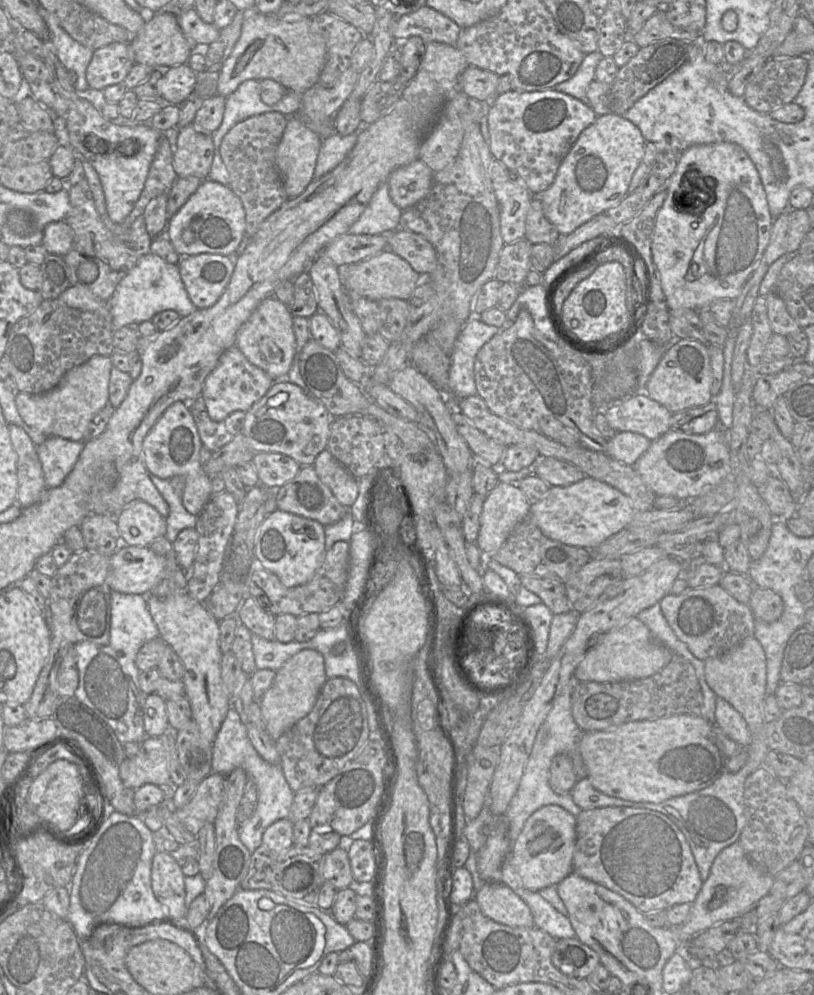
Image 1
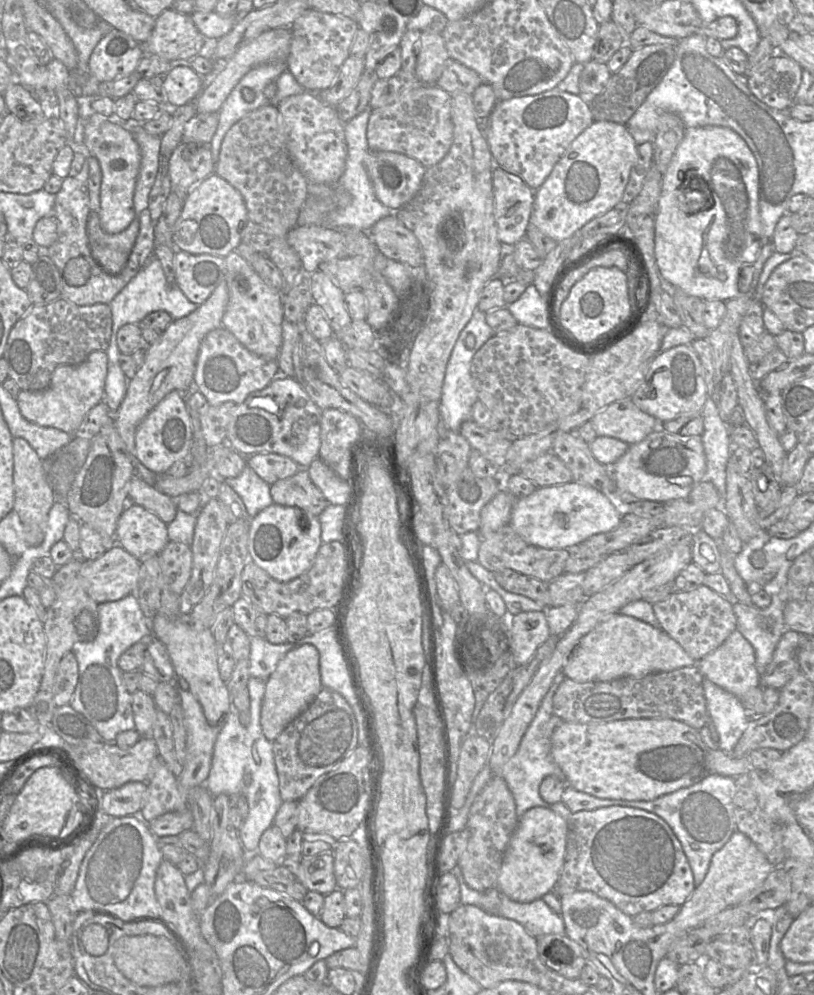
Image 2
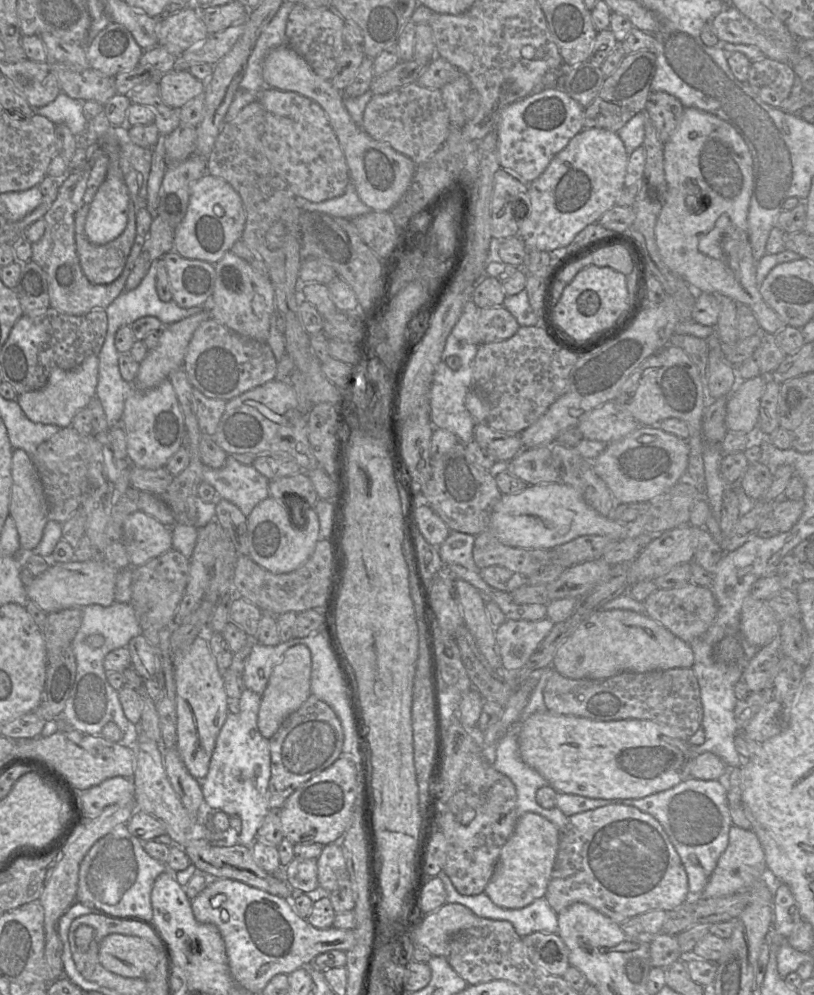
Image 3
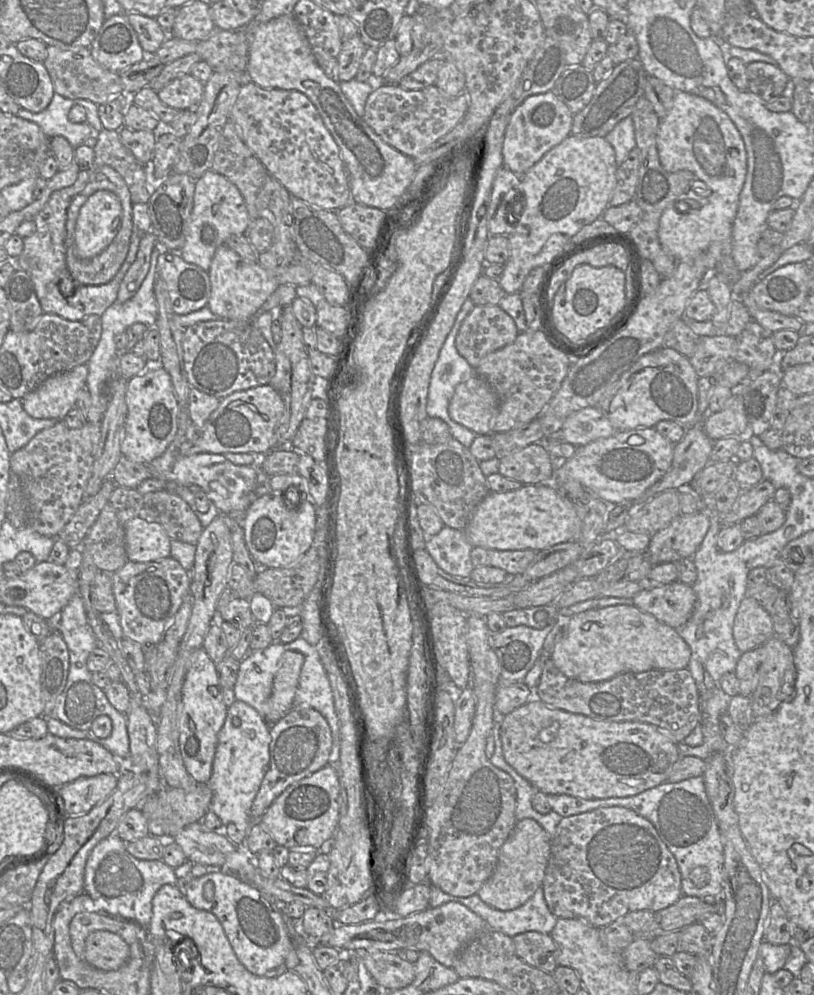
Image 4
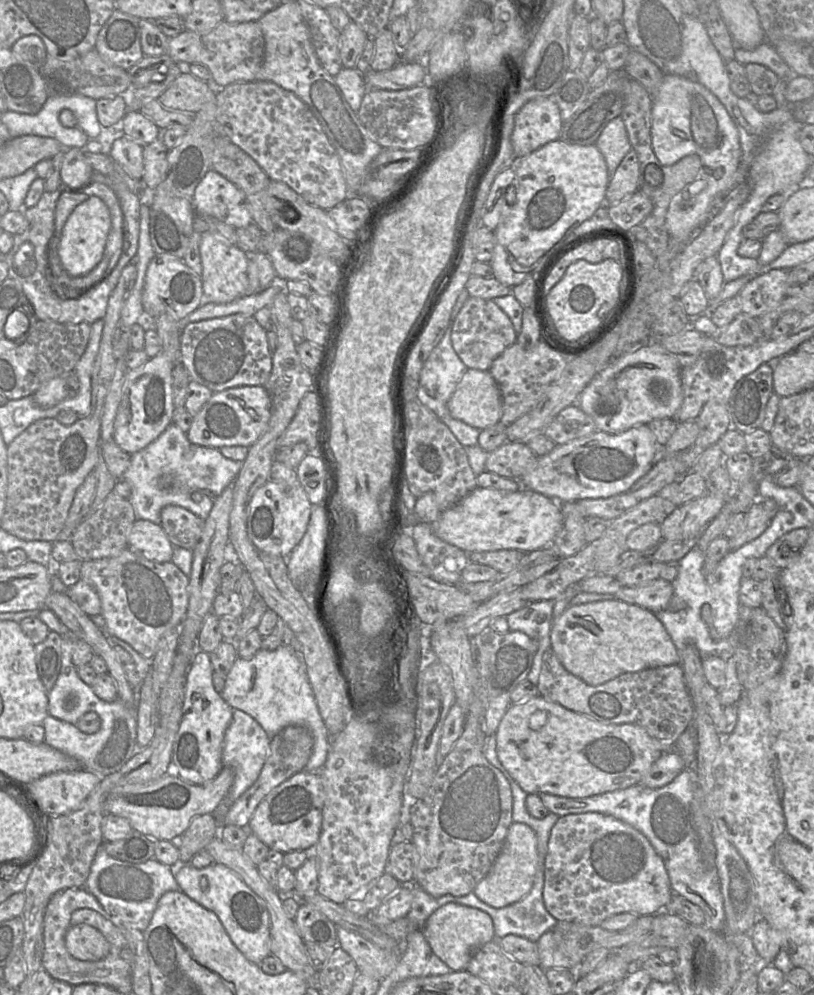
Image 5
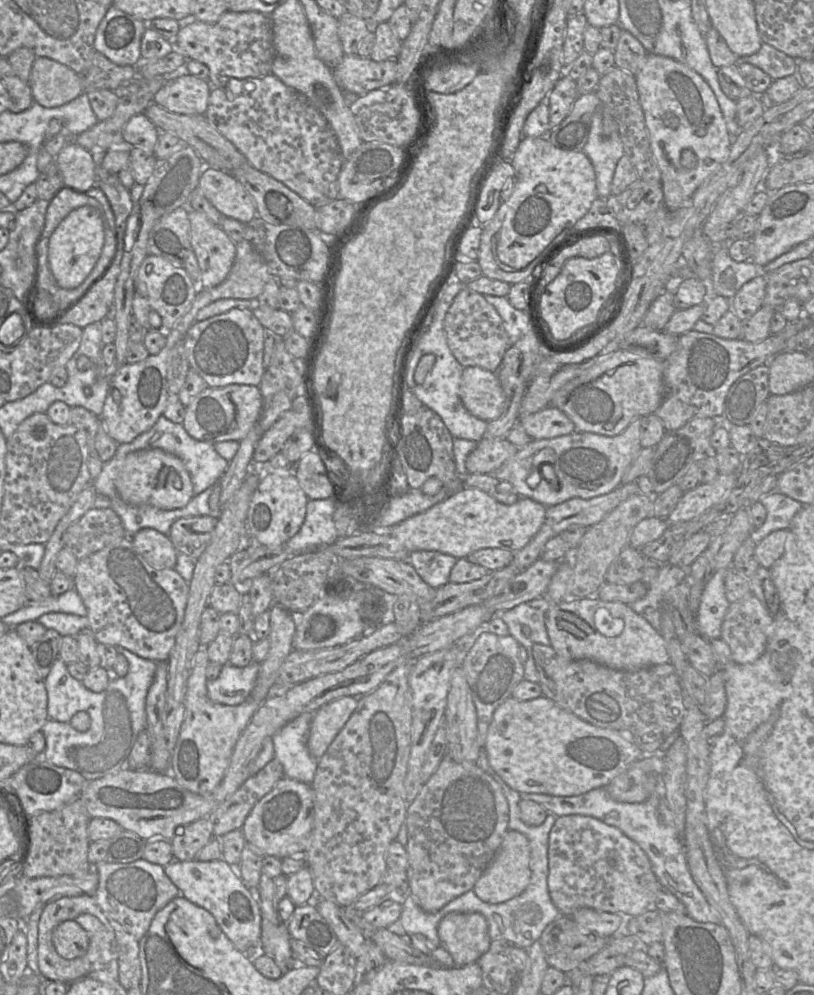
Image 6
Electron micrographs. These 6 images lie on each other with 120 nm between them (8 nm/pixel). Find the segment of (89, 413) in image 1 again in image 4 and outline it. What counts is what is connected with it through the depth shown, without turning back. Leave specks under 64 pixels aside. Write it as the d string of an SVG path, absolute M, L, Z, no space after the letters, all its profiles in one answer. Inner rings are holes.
M86 364L50 376L39 387L21 398L23 409L35 419L63 420L75 407L78 391L86 386L87 376Z

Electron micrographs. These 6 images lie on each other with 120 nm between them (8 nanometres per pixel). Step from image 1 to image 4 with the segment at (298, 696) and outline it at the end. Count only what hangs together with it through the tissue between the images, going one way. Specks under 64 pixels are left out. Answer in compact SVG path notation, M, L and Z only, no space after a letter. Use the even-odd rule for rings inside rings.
M286 651L277 665L272 693L264 704L264 719L272 726L282 719L294 705L304 656L297 651Z

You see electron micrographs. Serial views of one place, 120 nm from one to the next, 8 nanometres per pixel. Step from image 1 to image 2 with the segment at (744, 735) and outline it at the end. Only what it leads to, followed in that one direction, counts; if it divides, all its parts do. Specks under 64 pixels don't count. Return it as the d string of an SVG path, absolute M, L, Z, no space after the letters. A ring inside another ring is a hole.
M704 677L702 687L708 716L719 735L718 748L731 753L752 717L737 696Z

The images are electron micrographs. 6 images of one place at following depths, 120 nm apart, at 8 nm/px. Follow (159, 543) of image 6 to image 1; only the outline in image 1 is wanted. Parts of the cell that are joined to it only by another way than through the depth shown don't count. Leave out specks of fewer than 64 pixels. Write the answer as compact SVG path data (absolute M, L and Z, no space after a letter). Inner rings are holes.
M144 500L132 501L115 519L122 545L149 547L154 540L166 535L166 518Z

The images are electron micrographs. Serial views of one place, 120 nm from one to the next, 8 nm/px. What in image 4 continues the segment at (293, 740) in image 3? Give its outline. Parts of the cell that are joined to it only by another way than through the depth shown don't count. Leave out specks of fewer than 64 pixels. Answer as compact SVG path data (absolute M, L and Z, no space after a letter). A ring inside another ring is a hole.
M293 707L282 719L270 726L270 763L251 806L251 818L257 821L273 801L290 785L306 778L329 763L333 739L327 720L312 708Z

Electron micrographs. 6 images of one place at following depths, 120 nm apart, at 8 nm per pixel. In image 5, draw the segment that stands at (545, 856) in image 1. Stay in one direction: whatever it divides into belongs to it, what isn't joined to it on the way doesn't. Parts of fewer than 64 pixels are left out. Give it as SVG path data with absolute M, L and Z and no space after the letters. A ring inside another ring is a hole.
M512 823L499 855L487 875L476 885L473 893L479 900L494 908L503 908L516 903L531 890L538 864L535 832L526 824Z

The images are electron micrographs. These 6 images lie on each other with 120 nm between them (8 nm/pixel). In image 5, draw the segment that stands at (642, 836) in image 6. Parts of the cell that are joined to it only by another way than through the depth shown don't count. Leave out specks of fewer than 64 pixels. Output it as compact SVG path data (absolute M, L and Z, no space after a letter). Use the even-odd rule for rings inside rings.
M696 764L693 766L693 768L685 768L671 783L657 789L648 788L638 784L626 789L615 790L585 798L568 798L552 795L549 793L541 793L538 795L549 812L554 813L559 817L569 814L596 812L613 816L640 831L648 839L656 853L663 860L670 879L670 885L673 893L676 893L691 903L699 906L705 913L704 926L713 931L721 933L722 935L725 935L725 940L728 943L733 943L737 947L739 950L740 972L742 973L742 971L748 970L749 967L760 967L768 964L766 964L765 961L758 955L750 934L734 935L730 932L726 932L724 934L725 911L716 862L711 864L709 862L705 862L705 860L702 858L698 839L692 822L691 805L693 800L693 785L695 779L694 770L696 770Z

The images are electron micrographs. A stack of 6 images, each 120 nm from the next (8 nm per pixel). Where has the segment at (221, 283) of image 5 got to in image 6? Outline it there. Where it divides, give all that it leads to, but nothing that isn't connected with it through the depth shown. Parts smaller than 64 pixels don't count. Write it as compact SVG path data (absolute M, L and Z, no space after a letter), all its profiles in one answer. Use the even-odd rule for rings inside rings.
M188 208L188 219L191 248L200 268L198 287L216 286L227 277L232 267L235 243L204 214Z

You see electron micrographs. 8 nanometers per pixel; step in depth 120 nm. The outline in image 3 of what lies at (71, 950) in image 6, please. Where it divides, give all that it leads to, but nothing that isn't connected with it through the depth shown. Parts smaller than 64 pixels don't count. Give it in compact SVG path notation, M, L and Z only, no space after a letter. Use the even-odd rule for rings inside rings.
M121 934L104 937L99 962L108 971L126 978L145 979L159 962L158 950L147 940Z

